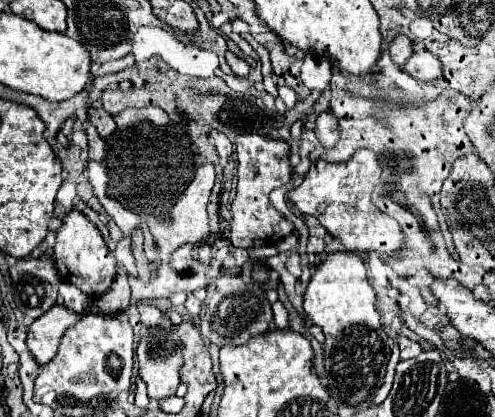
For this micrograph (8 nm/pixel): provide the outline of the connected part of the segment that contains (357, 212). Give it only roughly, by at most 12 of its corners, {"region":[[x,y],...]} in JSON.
{"region":[[371,149],[313,163],[289,197],[347,251],[397,255],[405,233],[369,199]]}

